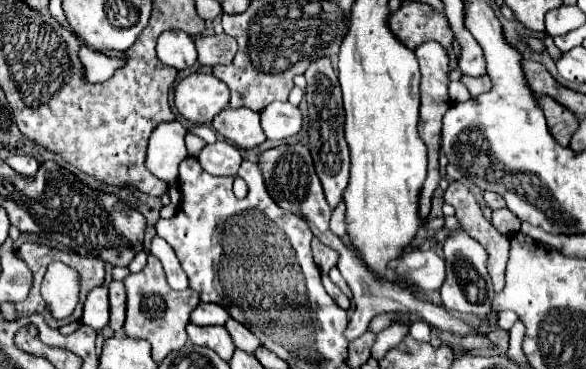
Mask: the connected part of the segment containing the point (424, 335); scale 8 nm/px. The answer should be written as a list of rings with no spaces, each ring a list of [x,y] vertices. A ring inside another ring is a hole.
[[[422,320],[413,323],[409,333],[417,341],[428,342],[430,340],[430,327]]]

